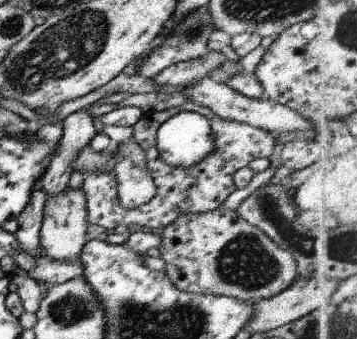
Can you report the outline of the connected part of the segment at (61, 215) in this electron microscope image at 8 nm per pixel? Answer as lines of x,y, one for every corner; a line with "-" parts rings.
66,186
61,192
50,196
43,203
42,221
39,227
39,245
41,253
51,260
78,260
86,243
85,195
81,188

